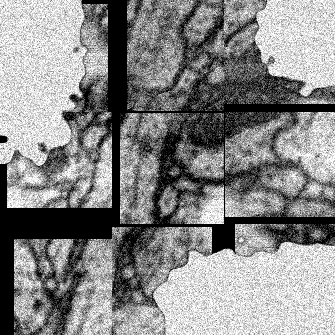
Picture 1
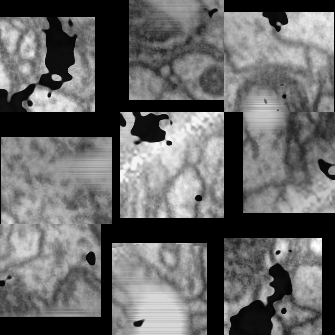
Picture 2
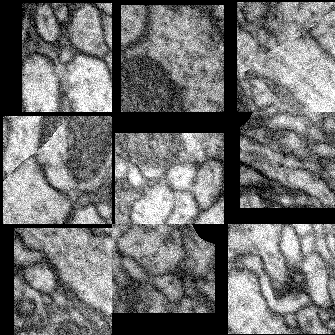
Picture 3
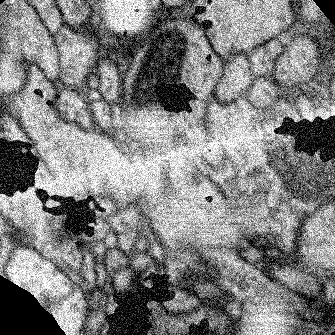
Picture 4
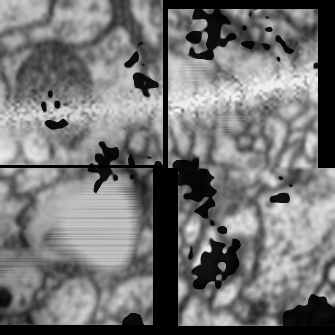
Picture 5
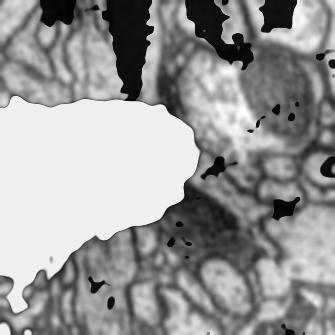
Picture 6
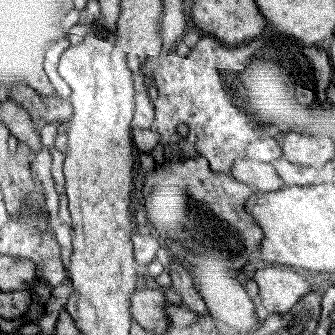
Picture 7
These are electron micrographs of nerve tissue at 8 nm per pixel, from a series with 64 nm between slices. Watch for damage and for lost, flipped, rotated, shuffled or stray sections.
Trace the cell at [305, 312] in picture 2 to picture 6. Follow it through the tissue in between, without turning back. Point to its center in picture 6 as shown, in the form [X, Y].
[313, 194]

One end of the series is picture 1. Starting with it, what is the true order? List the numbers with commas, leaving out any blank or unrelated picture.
1, 6, 7, 3, 4, 5, 2

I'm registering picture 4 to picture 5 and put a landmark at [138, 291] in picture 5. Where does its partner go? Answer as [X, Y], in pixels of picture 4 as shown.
[85, 52]

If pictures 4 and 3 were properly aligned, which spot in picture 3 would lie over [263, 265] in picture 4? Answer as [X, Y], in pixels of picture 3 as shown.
[293, 190]

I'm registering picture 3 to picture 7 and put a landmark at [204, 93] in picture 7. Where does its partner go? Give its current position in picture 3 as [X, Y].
[186, 70]

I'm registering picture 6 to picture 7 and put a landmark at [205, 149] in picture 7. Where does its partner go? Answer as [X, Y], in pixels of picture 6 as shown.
[233, 169]

